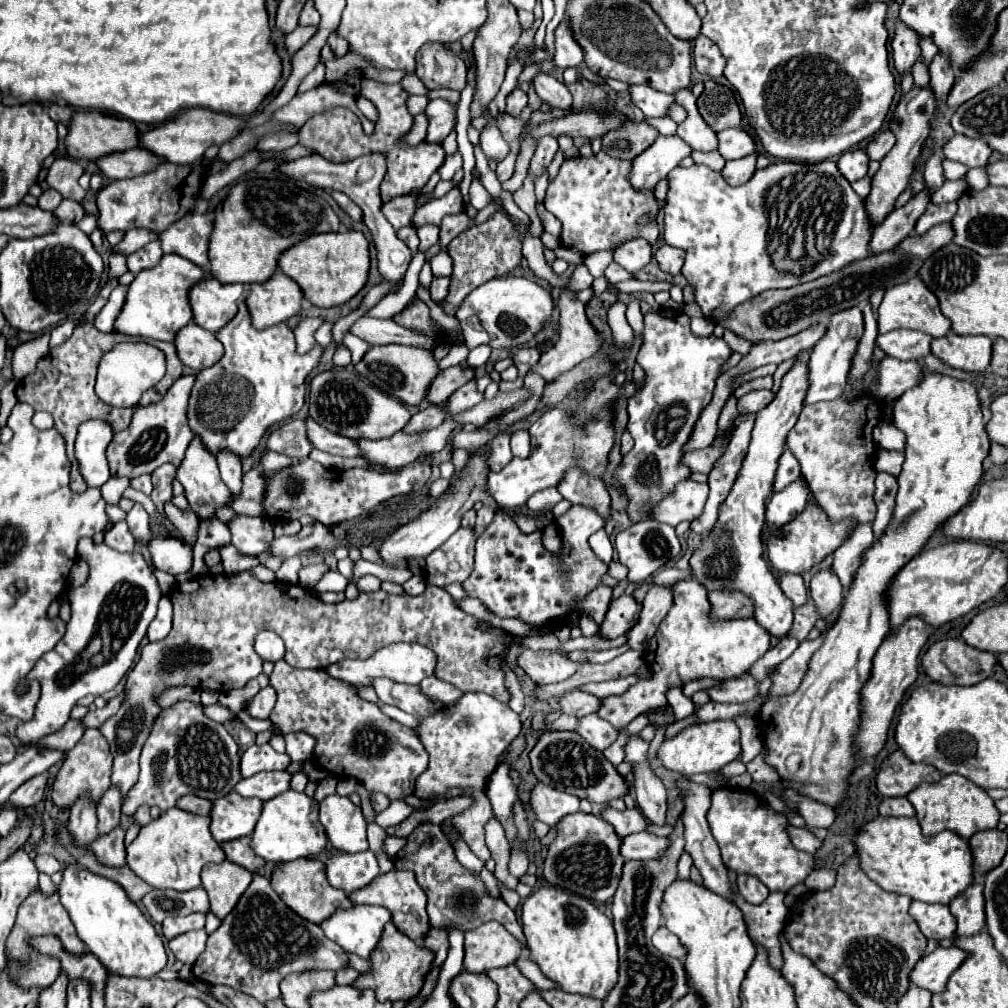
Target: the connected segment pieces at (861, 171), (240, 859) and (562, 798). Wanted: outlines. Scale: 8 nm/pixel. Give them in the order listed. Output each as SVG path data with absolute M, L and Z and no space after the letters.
M862 149L846 151L836 161L838 171L852 183L856 179L862 179L868 173L868 155Z
M244 837L240 841L228 841L228 845L222 845L222 849L224 849L228 861L244 865L244 869L248 869L252 873L260 871L266 865L266 861L250 849L250 837Z
M536 783L532 787L528 805L534 811L536 819L548 823L550 827L556 825L556 821L560 821L560 817L580 811L578 797L572 797L570 793L552 789L550 785L544 785L544 783Z

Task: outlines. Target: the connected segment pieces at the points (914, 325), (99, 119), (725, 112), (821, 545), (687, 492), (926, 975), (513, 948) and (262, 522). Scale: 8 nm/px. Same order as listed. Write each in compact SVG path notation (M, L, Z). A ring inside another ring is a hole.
M914 277L912 281L906 281L904 285L888 289L878 307L880 333L888 333L894 329L914 329L914 331L924 331L924 333L932 335L934 339L938 339L938 337L948 335L950 325L952 323L948 321L948 317L944 317L940 311L940 303L936 299L936 295L924 285L924 281L920 281L920 277Z
M76 111L66 135L66 151L70 157L84 161L98 161L110 153L120 153L138 145L138 129L132 121L116 115L104 115L100 111Z
M712 79L704 81L704 91L696 99L696 105L698 105L702 119L714 131L738 127L742 121L742 115L740 115L740 109L738 109L732 89L722 83L716 83Z
M806 507L806 511L796 521L792 521L792 525L784 527L780 533L774 533L770 537L768 561L778 571L804 573L806 569L818 565L824 559L824 555L832 553L844 543L844 525L858 525L858 521L830 523L828 517L824 517L824 511L820 507Z
M680 481L674 487L674 493L666 495L650 509L650 519L678 525L680 521L694 521L700 517L704 503L708 499L708 483Z
M938 947L930 955L922 957L916 967L910 973L910 983L934 993L944 991L944 983L950 979L950 975L962 965L966 959L966 953L958 947Z
M490 921L466 933L464 949L464 969L468 973L486 973L494 967L512 965L524 947L504 925Z
M236 515L232 521L226 523L232 535L232 545L240 553L256 555L262 553L268 547L268 541L272 541L274 525L266 517L248 517L248 515Z

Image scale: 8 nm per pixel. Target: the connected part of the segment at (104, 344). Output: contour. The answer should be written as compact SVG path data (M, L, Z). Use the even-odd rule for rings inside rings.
M108 279L106 285L100 289L98 297L94 299L94 303L88 307L86 311L86 323L76 323L76 329L74 329L74 335L60 347L56 349L50 349L50 353L40 359L38 363L38 369L36 373L28 375L22 379L20 387L16 387L16 397L18 401L22 403L28 403L34 411L48 411L54 419L54 427L56 431L60 431L60 435L64 437L66 441L66 455L72 463L72 471L70 471L70 489L76 491L76 493L82 493L86 491L86 483L84 479L80 479L80 473L78 473L78 465L76 465L76 457L74 457L74 439L76 439L76 431L78 431L78 425L84 423L84 421L90 421L90 419L102 419L106 423L110 423L116 433L126 429L136 407L112 407L112 405L104 405L104 401L94 393L94 383L96 383L96 369L98 369L98 363L102 359L102 355L106 351L110 351L116 343L126 343L128 341L128 335L124 333L118 333L118 331L112 331L112 333L102 333L94 327L92 319L96 319L96 315L100 313L102 305L106 305L108 301L108 295L112 293L112 289L118 285L118 279Z

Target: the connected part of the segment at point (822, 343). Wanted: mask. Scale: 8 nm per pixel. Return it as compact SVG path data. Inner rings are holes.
M850 307L832 315L824 337L814 345L812 355L810 355L810 373L808 373L810 387L808 387L806 403L834 401L842 397L844 387L846 387L846 375L850 371L850 363L852 363L852 357L856 353L862 333L864 333L864 321L862 321L862 311L858 307Z

